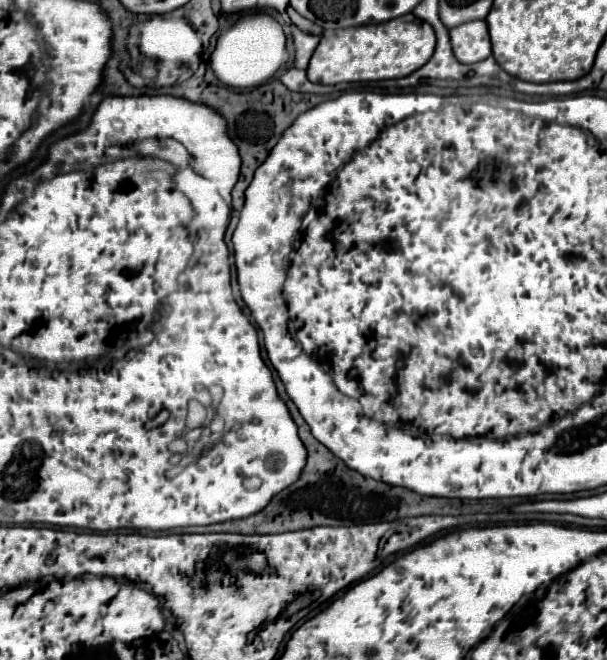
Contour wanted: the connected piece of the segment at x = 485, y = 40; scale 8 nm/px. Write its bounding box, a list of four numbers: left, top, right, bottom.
[451,21,491,63]

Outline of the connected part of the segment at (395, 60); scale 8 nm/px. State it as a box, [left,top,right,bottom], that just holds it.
[307,13,435,85]

